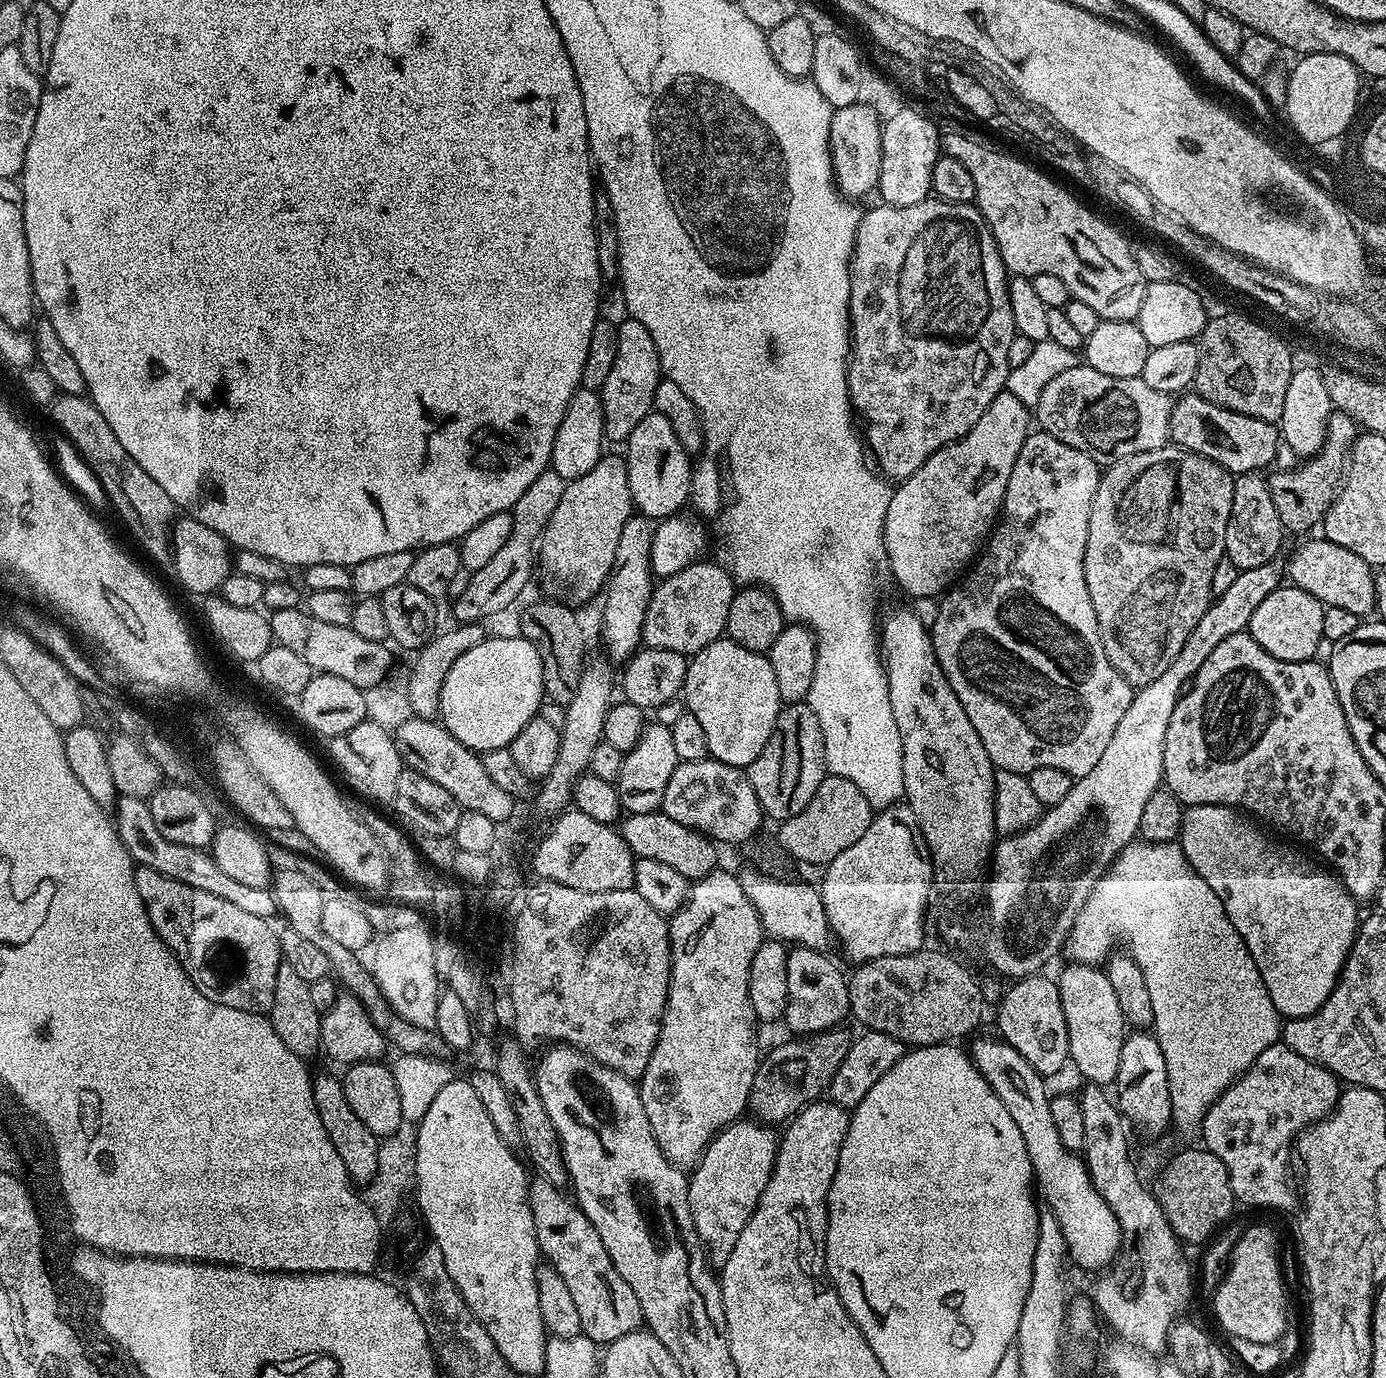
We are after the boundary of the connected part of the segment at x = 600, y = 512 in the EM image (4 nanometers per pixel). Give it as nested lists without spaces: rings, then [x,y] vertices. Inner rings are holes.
[[[601,455],[600,460],[582,478],[567,481],[562,490],[562,498],[558,498],[558,506],[554,506],[554,514],[550,514],[550,522],[544,527],[543,536],[538,540],[538,564],[544,567],[548,576],[553,576],[560,584],[565,584],[580,600],[588,600],[603,589],[614,566],[614,550],[618,550],[618,537],[622,535],[622,526],[634,515],[634,505],[628,481],[628,462],[623,455]]]

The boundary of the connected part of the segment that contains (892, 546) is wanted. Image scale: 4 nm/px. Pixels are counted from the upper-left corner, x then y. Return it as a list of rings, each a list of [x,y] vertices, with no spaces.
[[[1007,390],[1002,391],[996,395],[994,402],[990,402],[990,406],[986,406],[982,418],[978,418],[978,422],[974,422],[974,426],[966,435],[939,448],[933,456],[926,458],[926,462],[920,469],[914,474],[910,474],[910,478],[899,481],[895,485],[892,497],[890,498],[890,506],[886,510],[886,522],[884,523],[884,556],[886,557],[886,564],[888,560],[889,566],[892,567],[892,576],[896,579],[897,586],[906,595],[937,595],[936,597],[939,597],[977,559],[982,545],[987,541],[990,533],[993,531],[994,525],[997,523],[998,517],[1001,515],[1004,506],[1004,495],[1006,494],[1006,482],[1010,482],[1010,470],[1014,470],[1014,462],[1018,462],[1018,454],[1022,450],[1022,442],[1026,442],[1026,438],[1030,434],[1028,420],[1030,424],[1030,409],[1022,402],[1018,402],[1018,398],[1014,398],[1014,394],[1010,394]]]

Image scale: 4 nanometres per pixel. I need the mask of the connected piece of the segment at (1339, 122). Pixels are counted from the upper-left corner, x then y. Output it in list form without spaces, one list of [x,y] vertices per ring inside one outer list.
[[[1329,52],[1305,53],[1301,60],[1289,71],[1286,86],[1284,110],[1295,132],[1308,144],[1324,144],[1340,137],[1350,126],[1358,108],[1360,80],[1362,74],[1344,55]]]

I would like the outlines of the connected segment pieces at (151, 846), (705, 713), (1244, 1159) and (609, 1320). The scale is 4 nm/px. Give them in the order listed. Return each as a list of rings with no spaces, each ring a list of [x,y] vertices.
[[[154,825],[148,826],[146,866],[150,870],[158,870],[158,874],[166,878],[174,878],[174,882],[186,882],[186,886],[194,886],[194,890],[206,890],[210,894],[215,894],[217,898],[223,898],[238,909],[243,909],[244,913],[254,914],[257,918],[271,921],[272,915],[277,915],[275,894],[271,887],[245,886],[244,883],[237,882],[233,877],[227,876],[223,870],[218,870],[214,858],[205,849],[182,846],[182,842],[170,842],[170,838],[164,837],[158,831],[158,826]]]
[[[727,638],[716,640],[689,659],[682,699],[706,733],[709,757],[742,769],[762,754],[782,707],[774,666],[767,655],[746,650]]]
[[[1278,1042],[1262,1050],[1250,1067],[1208,1107],[1202,1144],[1218,1157],[1222,1166],[1226,1166],[1233,1197],[1239,1203],[1241,1200],[1244,1204],[1257,1204],[1260,1208],[1297,1207],[1298,1192],[1292,1189],[1292,1180],[1288,1177],[1288,1163],[1294,1160],[1294,1141],[1306,1126],[1317,1124],[1332,1113],[1341,1091],[1341,1081],[1333,1072],[1313,1060],[1302,1058],[1302,1054]]]
[[[536,1178],[528,1186],[528,1205],[534,1218],[536,1241],[540,1247],[540,1255],[553,1268],[562,1274],[562,1282],[570,1289],[570,1298],[574,1298],[574,1306],[578,1306],[578,1318],[582,1318],[582,1333],[588,1336],[597,1346],[613,1344],[622,1334],[637,1331],[644,1324],[642,1306],[638,1306],[638,1297],[634,1290],[626,1286],[626,1278],[614,1270],[614,1262],[610,1262],[610,1254],[606,1254],[606,1246],[602,1246],[602,1238],[598,1238],[598,1230],[582,1214],[582,1210],[561,1189],[552,1185],[547,1178]]]

